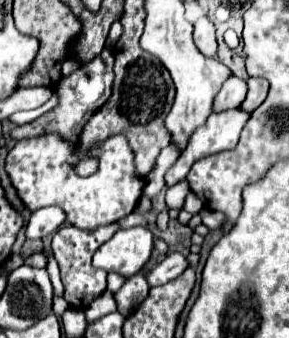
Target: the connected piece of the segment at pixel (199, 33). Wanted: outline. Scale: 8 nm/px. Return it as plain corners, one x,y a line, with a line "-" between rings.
202,16
196,26
194,26
194,42
198,46
198,50
208,56
208,58
216,58
216,36
214,36
214,24
208,16

